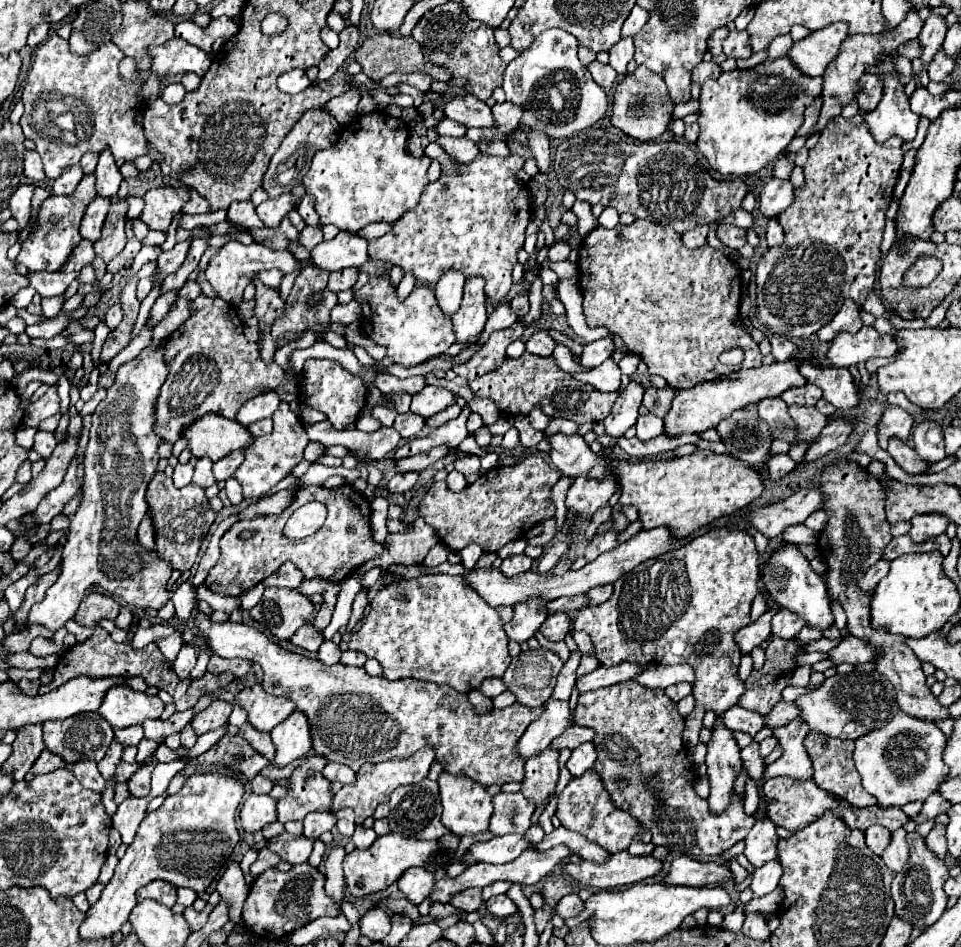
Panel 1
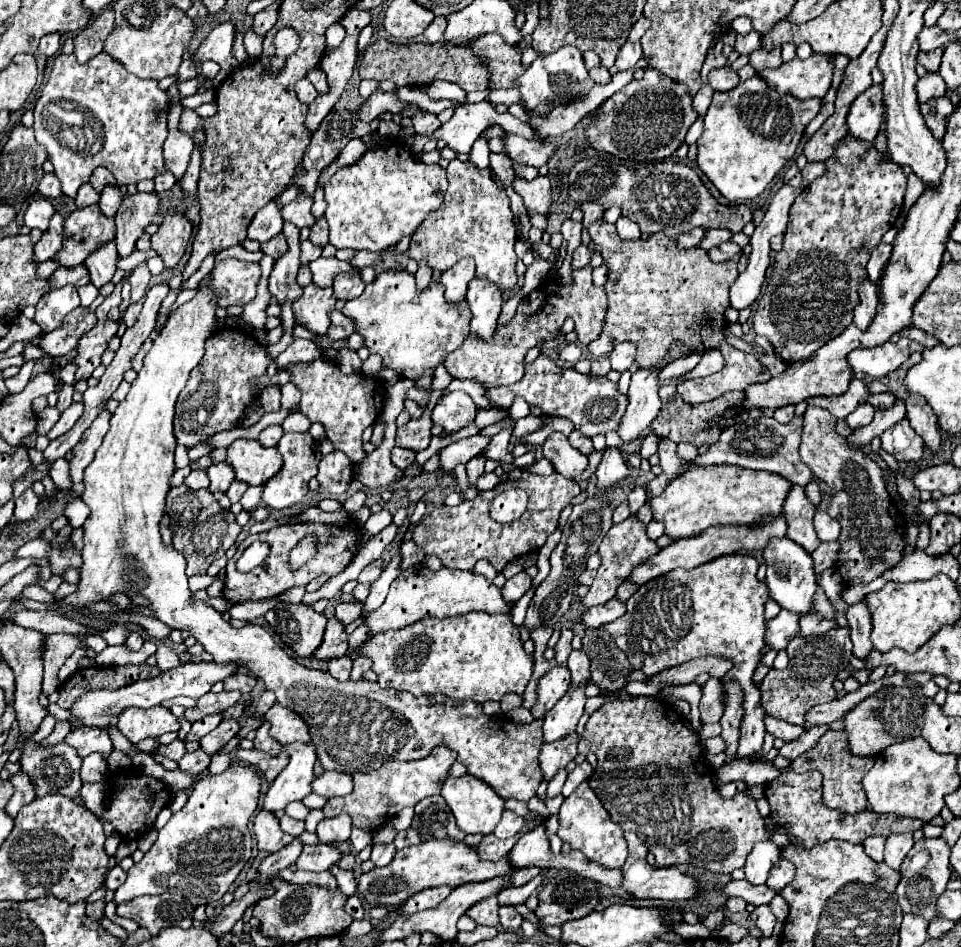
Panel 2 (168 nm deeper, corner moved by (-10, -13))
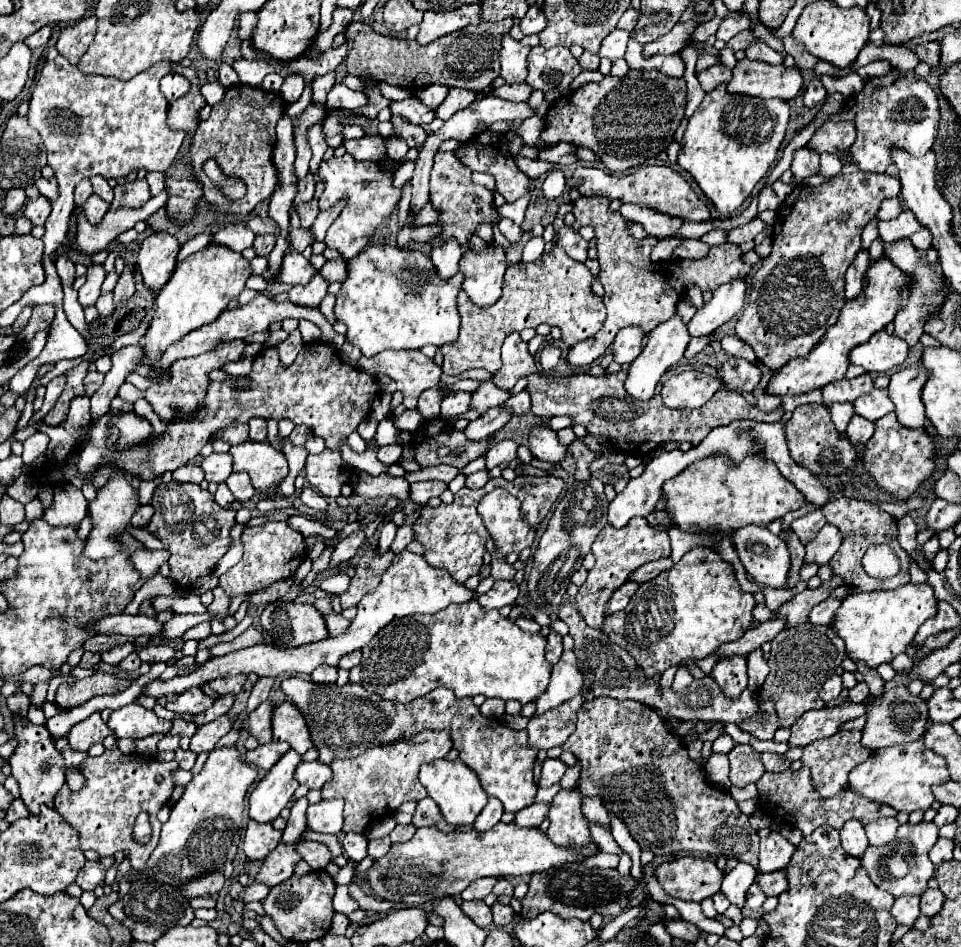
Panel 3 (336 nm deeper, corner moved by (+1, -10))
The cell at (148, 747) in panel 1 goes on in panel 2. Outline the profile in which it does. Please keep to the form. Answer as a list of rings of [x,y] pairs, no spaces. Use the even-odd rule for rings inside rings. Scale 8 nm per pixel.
[[[175,740],[175,742],[167,744],[167,746],[159,746],[159,750],[157,750],[155,754],[159,754],[159,756],[165,756],[165,758],[169,758],[169,760],[179,762],[179,760],[181,760],[181,756],[185,754],[185,742],[183,742],[183,740]]]

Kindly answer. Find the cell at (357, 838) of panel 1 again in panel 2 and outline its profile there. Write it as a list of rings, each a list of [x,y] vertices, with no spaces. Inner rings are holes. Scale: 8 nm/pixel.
[[[375,844],[371,850],[371,860],[375,862],[375,866],[387,866],[393,856],[395,856],[395,846],[393,844]]]

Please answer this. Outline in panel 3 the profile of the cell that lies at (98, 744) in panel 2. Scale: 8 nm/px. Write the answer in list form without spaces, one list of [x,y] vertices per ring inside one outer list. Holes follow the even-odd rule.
[[[92,713],[76,723],[68,733],[68,743],[74,751],[88,751],[92,745],[102,743],[110,735],[110,727],[102,721],[100,713]]]

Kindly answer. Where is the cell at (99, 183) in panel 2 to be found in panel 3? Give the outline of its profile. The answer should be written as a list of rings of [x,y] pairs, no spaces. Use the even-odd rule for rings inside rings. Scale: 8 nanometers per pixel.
[[[92,177],[90,179],[90,183],[92,183],[92,187],[94,187],[94,193],[96,195],[100,195],[100,197],[104,197],[108,203],[112,201],[112,187],[108,185],[108,181],[104,179],[104,177]]]

